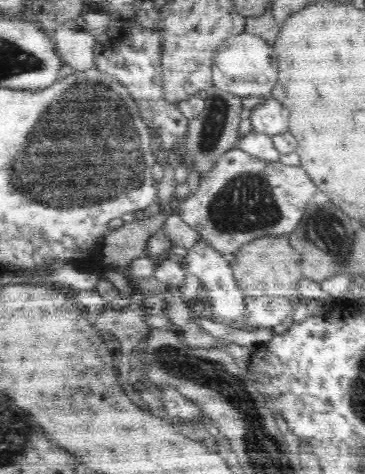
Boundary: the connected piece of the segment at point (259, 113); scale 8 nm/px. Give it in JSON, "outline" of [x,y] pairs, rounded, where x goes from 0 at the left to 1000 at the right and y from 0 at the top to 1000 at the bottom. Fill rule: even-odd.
{"outline":[[[734,205],[721,217],[688,232],[685,259],[696,281],[762,285],[792,276],[795,238],[775,217]]]}

